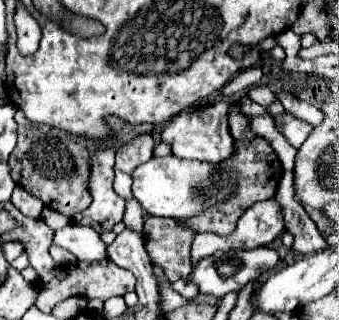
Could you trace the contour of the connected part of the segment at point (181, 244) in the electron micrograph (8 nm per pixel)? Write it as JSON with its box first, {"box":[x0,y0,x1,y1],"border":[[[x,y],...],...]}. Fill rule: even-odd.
{"box":[144,216,196,280],"border":[[[148,216],[144,222],[146,228],[146,250],[150,258],[160,262],[170,280],[180,280],[190,276],[190,248],[196,232],[188,226],[182,226],[174,218],[156,218]]]}

